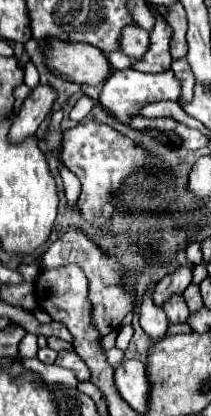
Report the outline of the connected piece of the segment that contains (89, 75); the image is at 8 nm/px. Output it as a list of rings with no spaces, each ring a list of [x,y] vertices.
[[[54,41],[54,45],[44,45],[44,49],[52,69],[72,83],[96,87],[110,77],[108,59],[94,45]]]

